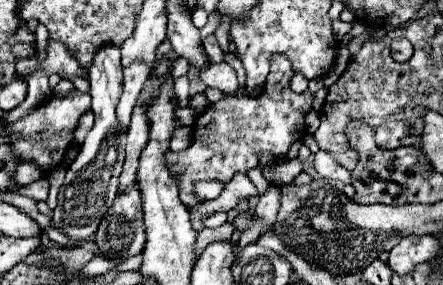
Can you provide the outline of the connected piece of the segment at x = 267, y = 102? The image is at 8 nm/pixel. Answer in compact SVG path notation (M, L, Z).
M275 55L271 59L271 73L265 83L265 91L259 97L235 97L227 95L217 103L211 103L205 113L195 119L193 141L185 151L167 153L169 167L177 173L179 181L179 197L183 205L193 207L199 199L193 193L195 181L211 181L219 179L229 183L233 173L247 173L257 167L257 155L269 151L273 155L285 155L291 145L305 135L305 115L311 111L313 93L295 93L289 87L293 69L291 63Z

